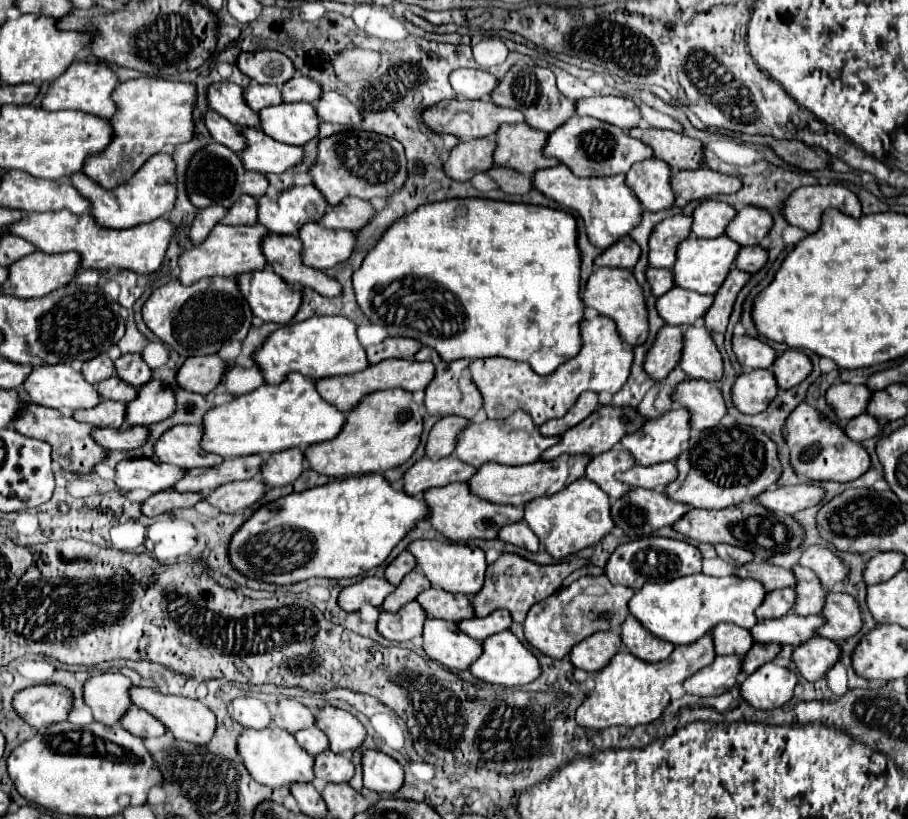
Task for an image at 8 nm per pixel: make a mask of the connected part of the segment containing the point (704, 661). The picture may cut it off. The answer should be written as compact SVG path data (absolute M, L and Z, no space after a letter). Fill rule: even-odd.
M702 636L692 644L676 646L670 658L662 662L642 662L630 652L620 650L602 670L596 672L594 688L588 692L582 706L578 706L576 710L576 722L592 730L602 730L608 726L632 728L638 724L650 724L662 714L664 706L670 700L668 686L684 682L688 676L708 666L712 660L714 660L714 648L710 636Z

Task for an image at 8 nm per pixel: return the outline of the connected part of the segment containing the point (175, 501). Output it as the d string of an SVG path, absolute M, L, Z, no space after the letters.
M164 490L164 492L152 494L150 498L144 500L142 514L158 516L158 514L164 514L164 512L170 512L170 510L176 510L176 508L194 506L200 500L202 500L202 494L192 494L192 492L180 494L176 490Z

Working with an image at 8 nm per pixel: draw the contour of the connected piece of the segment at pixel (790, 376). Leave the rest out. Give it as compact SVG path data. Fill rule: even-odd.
M786 350L784 354L780 354L774 360L772 372L774 372L774 378L776 378L778 386L782 390L786 390L786 388L792 388L792 386L800 384L812 372L812 364L810 364L810 360L804 352Z

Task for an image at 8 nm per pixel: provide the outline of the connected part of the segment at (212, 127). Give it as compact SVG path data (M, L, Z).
M208 110L208 112L204 112L202 120L214 142L220 142L220 144L232 148L234 152L240 152L240 148L244 148L244 140L240 140L240 132L236 132L236 126L232 126L218 112Z

